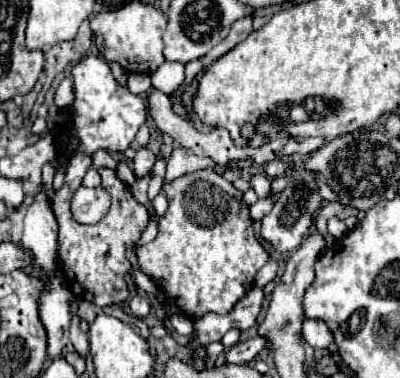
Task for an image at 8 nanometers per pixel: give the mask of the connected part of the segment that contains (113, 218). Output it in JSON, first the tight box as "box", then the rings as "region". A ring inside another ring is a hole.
{"box":[52,152,150,308],"region":[[[76,152],[68,158],[64,186],[60,190],[56,190],[52,210],[58,220],[58,259],[68,288],[74,292],[74,296],[88,300],[102,308],[102,306],[110,306],[110,304],[122,304],[128,298],[128,286],[126,286],[124,274],[130,270],[130,262],[126,260],[126,248],[140,240],[140,234],[144,232],[144,228],[150,220],[150,214],[148,214],[146,206],[142,206],[140,202],[134,200],[128,184],[118,180],[116,170],[98,168],[98,174],[102,176],[102,186],[112,196],[110,212],[94,226],[78,224],[72,218],[70,200],[72,200],[74,192],[80,188],[82,178],[88,172],[90,164],[92,164],[92,158],[86,156],[84,152]]]}

